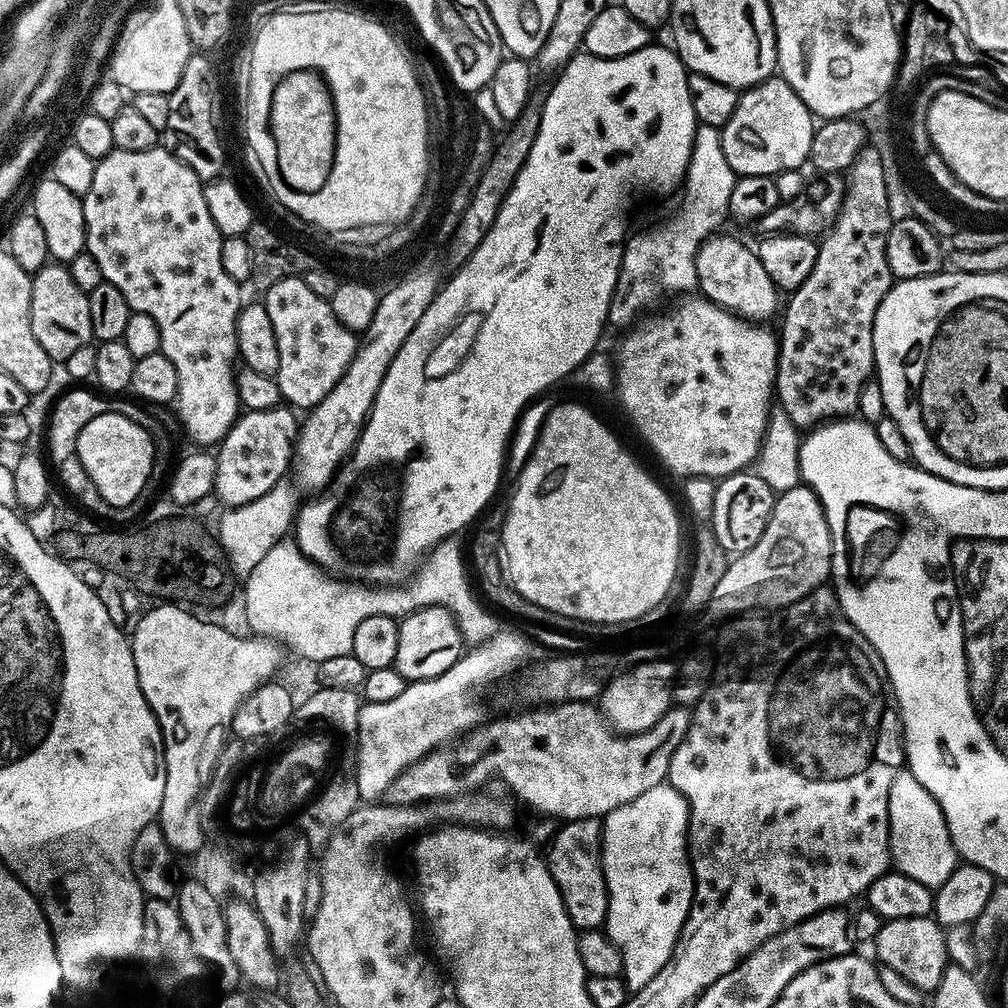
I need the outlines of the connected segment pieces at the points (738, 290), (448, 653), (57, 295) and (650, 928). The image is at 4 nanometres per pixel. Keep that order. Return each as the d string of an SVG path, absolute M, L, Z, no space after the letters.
M713 234L700 241L700 248L696 251L696 282L699 295L703 299L709 300L710 303L725 308L727 312L732 312L735 316L741 316L743 320L768 322L768 319L775 312L777 315L781 311L782 293L780 289L772 281L770 274L766 274L762 262L756 257L756 253L751 247L747 248L742 241L724 235Z
M419 608L416 612L409 612L399 621L398 630L398 654L396 655L395 667L398 674L409 682L413 680L429 680L438 678L458 658L466 648L464 635L460 633L460 627L452 613L446 608Z
M49 262L31 273L31 278L30 326L34 330L34 338L38 338L38 346L46 350L49 358L62 362L81 346L93 343L88 293L79 288L74 278L70 278L68 267L60 262Z
M665 782L646 790L634 802L626 802L602 820L602 863L608 887L606 931L623 952L622 973L629 989L646 986L670 958L692 905L692 861L690 859L690 817L688 803L678 790Z

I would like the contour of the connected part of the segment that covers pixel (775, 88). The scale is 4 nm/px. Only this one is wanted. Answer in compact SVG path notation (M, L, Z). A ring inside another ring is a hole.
M771 78L740 92L740 101L730 114L730 122L720 129L722 150L726 150L726 162L741 176L771 176L791 168L803 169L810 154L810 142L814 131L812 112L798 98L798 94L783 78Z

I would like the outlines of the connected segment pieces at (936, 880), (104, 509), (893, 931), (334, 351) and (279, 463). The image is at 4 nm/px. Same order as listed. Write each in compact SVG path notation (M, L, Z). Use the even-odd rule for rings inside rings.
M907 770L900 771L894 782L890 782L888 835L892 849L891 863L895 871L922 882L922 886L933 890L940 888L942 882L946 882L946 878L950 878L958 867L956 846L938 802L930 790L926 790L926 786L922 786L922 782L918 782L918 778Z
M72 386L72 389L53 406L52 417L48 420L48 452L46 451L46 456L53 465L56 463L60 468L66 467L67 464L72 464L73 498L80 503L77 505L82 506L83 511L91 514L93 517L101 518L100 516L109 515L109 506L102 498L102 494L98 494L94 482L90 482L90 474L86 474L86 469L82 466L82 462L76 459L76 443L78 442L78 434L82 430L82 426L86 426L86 422L90 422L90 418L98 418L98 414L106 414L107 412L117 412L122 414L122 418L130 418L130 422L138 422L138 426L142 426L152 435L152 442L156 445L156 461L152 463L151 483L153 485L160 483L160 485L163 485L169 479L174 467L172 432L152 413L155 411L151 407L145 406L135 399L109 398L107 395L97 394L95 391L92 391L93 393L87 392L84 388L87 387Z
M932 916L885 920L874 939L875 959L887 968L898 970L898 974L902 974L902 978L920 989L921 993L935 993L942 982L942 974L950 966L944 933L945 929Z
M298 276L274 282L274 286L263 293L262 303L274 325L274 338L278 338L275 378L280 395L293 409L311 410L338 386L342 374L346 374L358 347L357 333L342 326L342 322L334 318L331 303L313 294L304 279Z
M281 406L264 411L245 411L237 417L216 452L214 494L225 507L237 508L262 497L287 475L300 425L295 415L297 413L291 407Z

